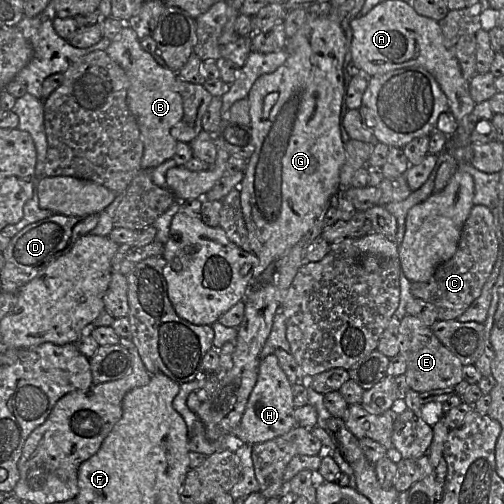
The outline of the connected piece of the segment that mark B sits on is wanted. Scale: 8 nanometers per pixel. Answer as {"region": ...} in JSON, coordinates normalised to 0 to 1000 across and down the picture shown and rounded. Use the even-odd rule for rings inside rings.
{"region":[[[246,48],[208,101],[244,135],[256,157],[252,210],[272,240],[284,282],[280,335],[304,335],[343,313],[349,300],[351,278],[339,260],[363,230],[361,192],[347,171],[349,145],[317,131],[306,113],[288,101],[270,63],[252,48]]]}

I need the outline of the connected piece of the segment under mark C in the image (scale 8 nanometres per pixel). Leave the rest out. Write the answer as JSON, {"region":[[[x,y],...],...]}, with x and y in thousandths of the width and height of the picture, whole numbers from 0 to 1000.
{"region":[[[940,407],[921,442],[901,506],[875,522],[849,558],[815,562],[815,581],[821,591],[837,593],[861,605],[869,635],[903,635],[954,583],[986,508],[988,474],[978,425],[962,407]]]}

